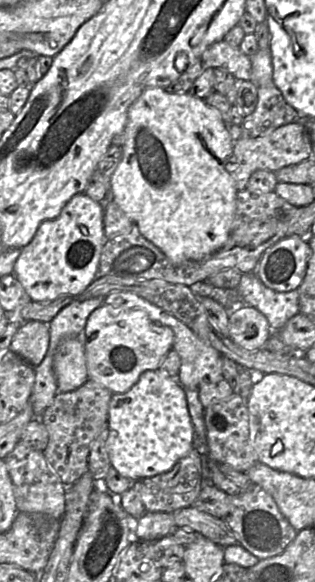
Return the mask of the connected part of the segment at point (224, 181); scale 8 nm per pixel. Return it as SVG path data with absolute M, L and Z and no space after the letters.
M149 87L130 105L123 132L126 137L125 144L123 145L123 158L112 175L110 199L132 220L140 233L174 263L202 260L219 250L230 236L238 192L231 172L231 157L234 142L225 129L221 116L211 109L205 100L193 97L189 93L174 94L166 91L165 88Z

